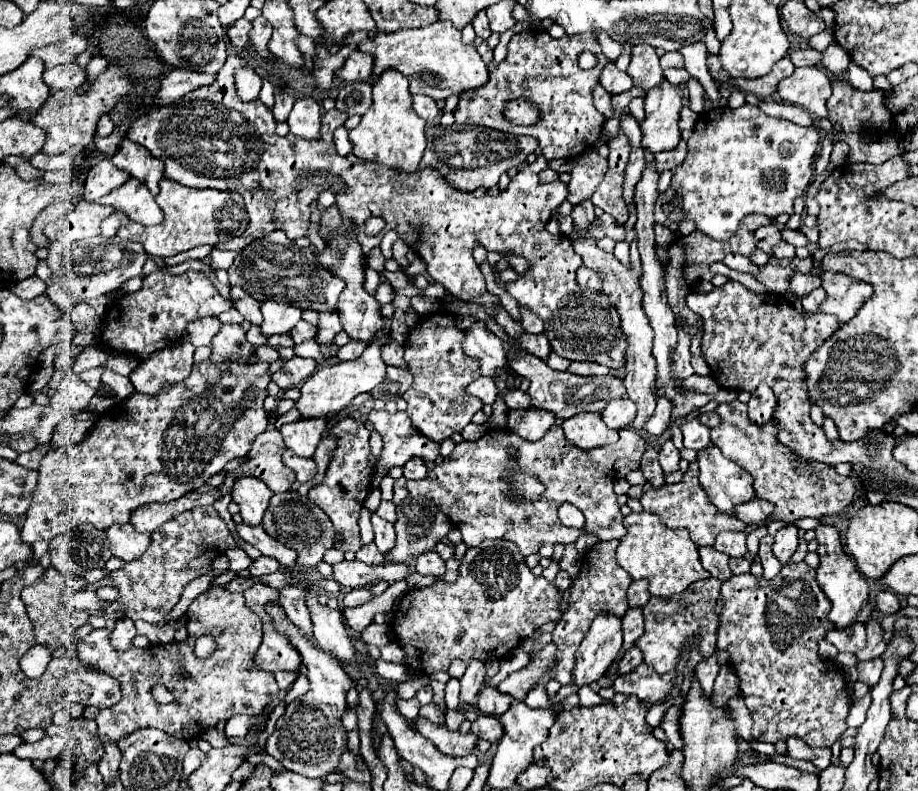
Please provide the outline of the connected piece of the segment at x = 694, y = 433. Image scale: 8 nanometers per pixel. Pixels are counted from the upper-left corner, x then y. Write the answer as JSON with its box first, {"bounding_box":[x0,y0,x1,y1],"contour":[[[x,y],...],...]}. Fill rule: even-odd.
{"bounding_box":[682,419,714,451],"contour":[[[698,419],[686,423],[686,429],[682,429],[682,435],[684,435],[684,447],[694,449],[694,451],[702,451],[702,449],[708,449],[710,445],[714,445],[710,441],[710,429],[700,425]]]}

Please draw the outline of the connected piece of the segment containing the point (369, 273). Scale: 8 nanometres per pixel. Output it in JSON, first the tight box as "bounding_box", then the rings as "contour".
{"bounding_box":[364,267,382,293],"contour":[[[368,267],[368,269],[366,269],[366,281],[364,281],[364,285],[366,285],[366,291],[370,291],[370,293],[376,293],[376,289],[380,287],[380,283],[382,283],[382,277],[380,277],[380,273]]]}

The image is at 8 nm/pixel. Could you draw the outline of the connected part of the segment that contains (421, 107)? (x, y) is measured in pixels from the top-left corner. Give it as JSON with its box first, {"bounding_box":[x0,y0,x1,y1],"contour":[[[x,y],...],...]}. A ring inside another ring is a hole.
{"bounding_box":[414,95,440,121],"contour":[[[414,95],[414,111],[424,119],[424,121],[432,121],[440,115],[440,109],[436,105],[434,99],[430,97],[422,97],[422,95]]]}

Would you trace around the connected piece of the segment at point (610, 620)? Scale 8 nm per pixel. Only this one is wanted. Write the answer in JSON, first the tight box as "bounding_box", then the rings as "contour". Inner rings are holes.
{"bounding_box":[574,613,622,685],"contour":[[[598,613],[576,651],[574,681],[576,685],[590,685],[598,681],[616,661],[622,647],[622,625],[614,613]]]}

